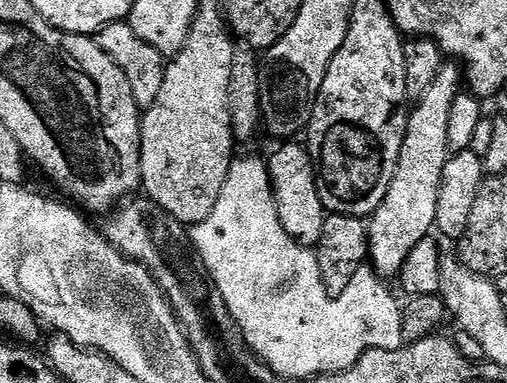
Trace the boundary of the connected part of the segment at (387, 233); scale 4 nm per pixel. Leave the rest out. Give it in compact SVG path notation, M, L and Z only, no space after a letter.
M449 62L442 63L435 82L431 82L431 86L420 93L421 101L418 104L416 101L415 107L410 111L403 154L399 158L395 178L383 202L376 205L374 212L377 213L374 214L373 220L368 221L369 254L378 273L400 273L411 250L415 250L422 238L434 231L433 224L438 223L441 187L445 178L445 167L451 155L451 112L462 91L460 70Z

